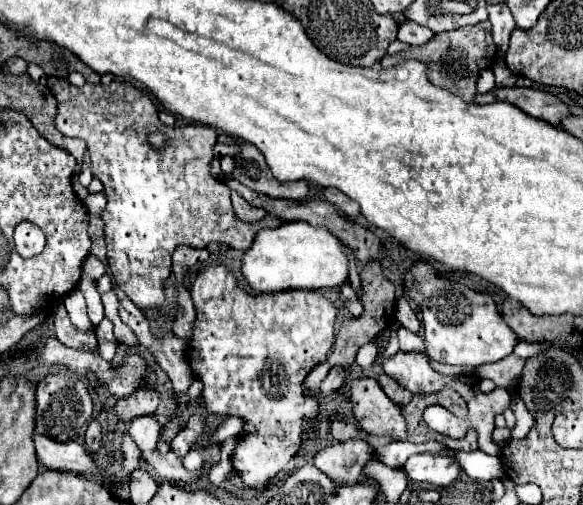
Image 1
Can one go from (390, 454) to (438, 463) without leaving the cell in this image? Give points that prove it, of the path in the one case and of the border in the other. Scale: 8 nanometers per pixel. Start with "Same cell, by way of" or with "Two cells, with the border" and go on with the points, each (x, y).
Two cells, with the border (402, 469), (403, 466), (406, 464), (406, 460), (408, 460), (408, 458), (410, 458), (410, 456), (413, 456), (414, 454), (439, 454), (449, 451)

